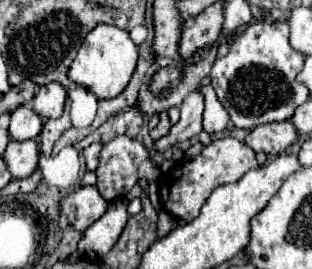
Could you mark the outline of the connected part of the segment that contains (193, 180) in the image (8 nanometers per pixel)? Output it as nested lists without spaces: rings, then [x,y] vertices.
[[[224,137],[224,139],[218,139],[218,141],[212,141],[208,147],[202,149],[200,155],[178,163],[170,173],[166,173],[162,177],[164,183],[160,187],[160,199],[162,199],[164,209],[172,217],[182,219],[182,221],[196,219],[200,215],[200,209],[206,203],[208,195],[216,187],[220,187],[224,183],[234,183],[246,171],[258,167],[254,157],[256,157],[256,153],[246,143],[240,143],[234,137]]]

